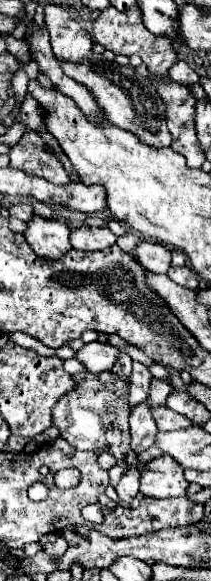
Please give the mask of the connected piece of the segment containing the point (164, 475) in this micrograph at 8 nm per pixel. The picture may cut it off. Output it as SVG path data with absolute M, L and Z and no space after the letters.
M170 455L152 459L140 475L140 493L146 497L182 497L188 485L184 469Z

